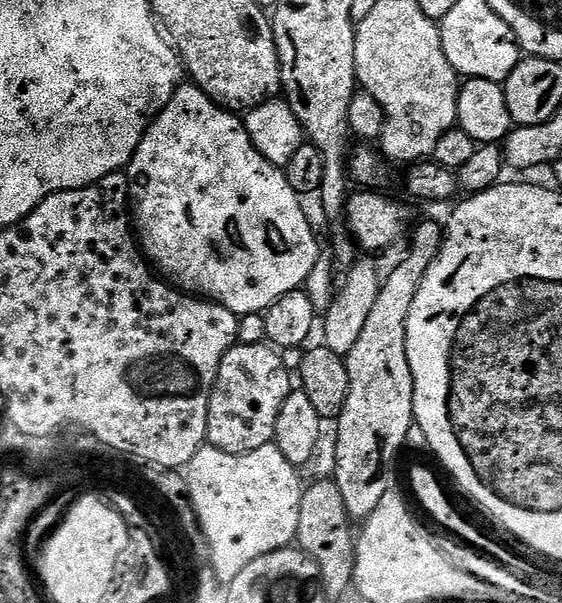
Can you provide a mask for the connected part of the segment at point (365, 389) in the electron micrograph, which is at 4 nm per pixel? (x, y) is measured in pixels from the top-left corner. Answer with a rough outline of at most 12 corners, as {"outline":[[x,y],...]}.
{"outline":[[411,228],[346,356],[334,482],[353,521],[414,431],[410,305],[440,252]]}

